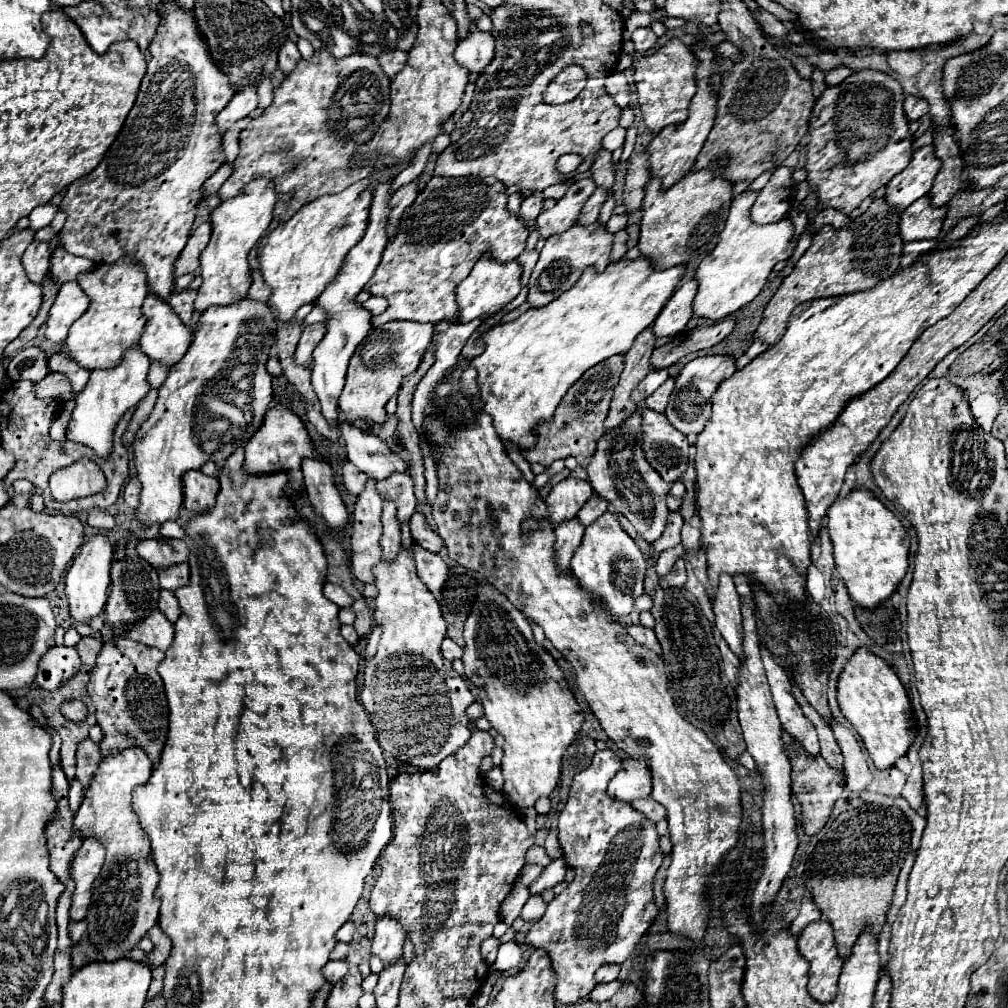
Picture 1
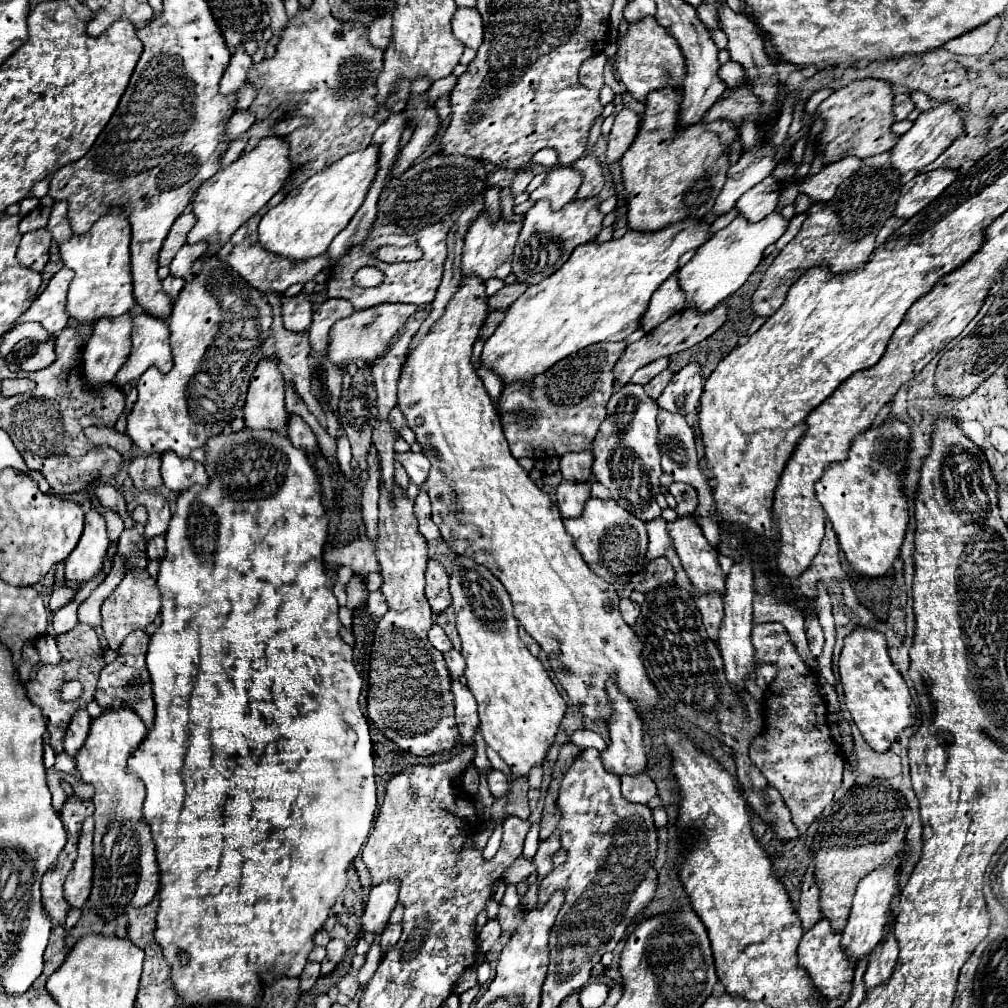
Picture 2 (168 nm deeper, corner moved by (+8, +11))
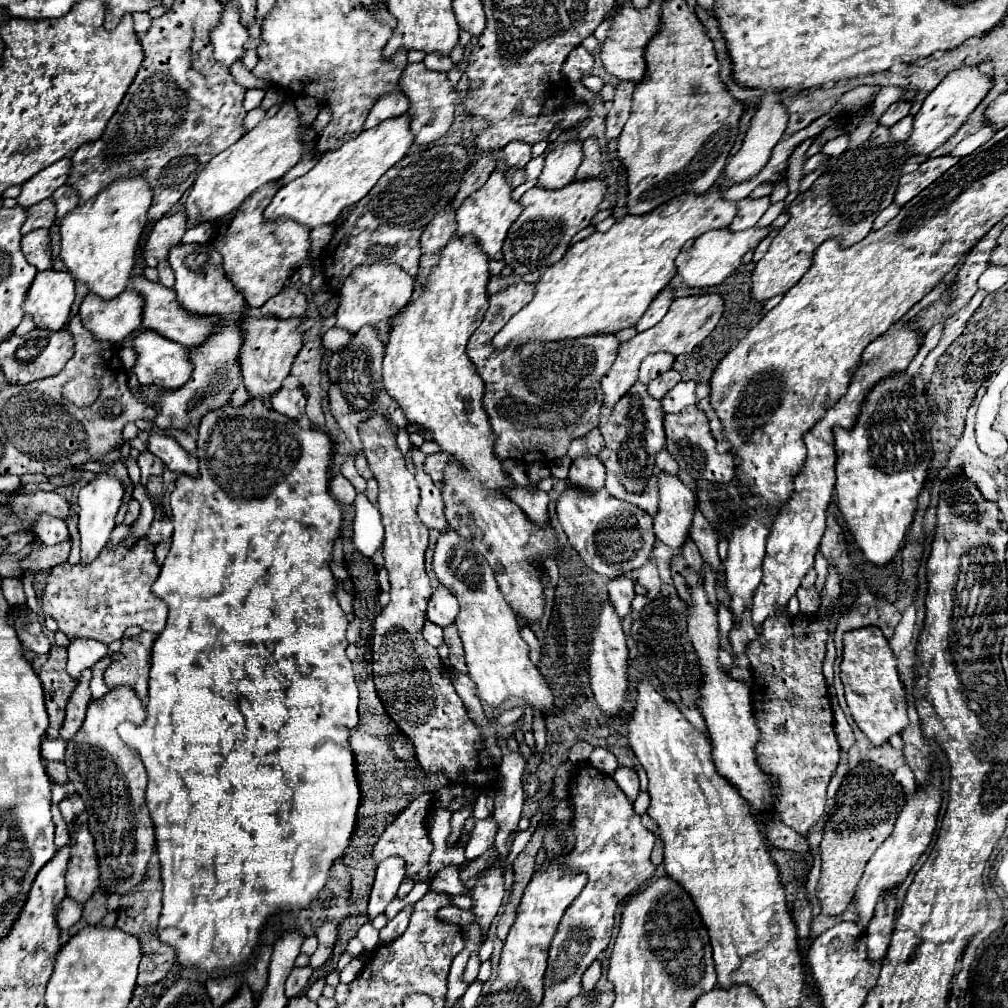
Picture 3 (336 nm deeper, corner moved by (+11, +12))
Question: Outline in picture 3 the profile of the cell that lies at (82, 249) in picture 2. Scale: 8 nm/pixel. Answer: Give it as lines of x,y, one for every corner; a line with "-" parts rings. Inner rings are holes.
126,178
102,190
82,206
76,206
60,224
60,258
68,272
86,284
90,294
112,300
128,288
128,276
136,260
136,248
146,226
146,210
152,192
144,178

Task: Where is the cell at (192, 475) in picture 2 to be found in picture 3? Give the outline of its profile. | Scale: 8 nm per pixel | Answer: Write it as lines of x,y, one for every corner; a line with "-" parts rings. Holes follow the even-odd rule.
154,434
150,436
148,450
156,454
164,466
176,474
188,474
192,478
198,478
198,458
194,454
188,454
172,436

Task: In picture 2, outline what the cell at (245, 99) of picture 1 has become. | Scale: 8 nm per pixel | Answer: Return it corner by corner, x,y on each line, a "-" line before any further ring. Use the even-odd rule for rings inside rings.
243,47
235,49
235,53
231,55
231,61
223,73
223,79
221,79
221,93
223,95
235,93
247,81
247,71
251,65
253,63
251,63
251,57
247,55
247,51

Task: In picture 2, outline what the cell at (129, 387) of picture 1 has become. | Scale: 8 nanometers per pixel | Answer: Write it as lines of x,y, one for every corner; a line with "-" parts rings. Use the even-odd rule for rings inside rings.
131,313
115,319
103,317
103,321
95,321
93,333
83,351
83,379
89,387
101,387
115,381
117,371
127,361
127,355
131,351
131,331

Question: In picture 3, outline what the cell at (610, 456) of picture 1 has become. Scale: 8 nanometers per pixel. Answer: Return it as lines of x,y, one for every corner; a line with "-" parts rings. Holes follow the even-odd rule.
636,382
612,408
608,420
602,418
600,432
604,436
604,448
600,452
600,460
606,472
612,472
620,478
620,484
632,492
642,494
648,486
648,478
654,470
654,458
664,448
664,426
662,426
664,410
660,402
648,396
646,386

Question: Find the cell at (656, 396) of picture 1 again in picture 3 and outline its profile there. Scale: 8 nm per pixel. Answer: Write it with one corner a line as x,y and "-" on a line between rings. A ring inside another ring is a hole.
668,370
664,374
660,374
658,378
654,378
650,384
648,384
648,394
652,398
662,398
674,384
680,382
680,374
676,370

